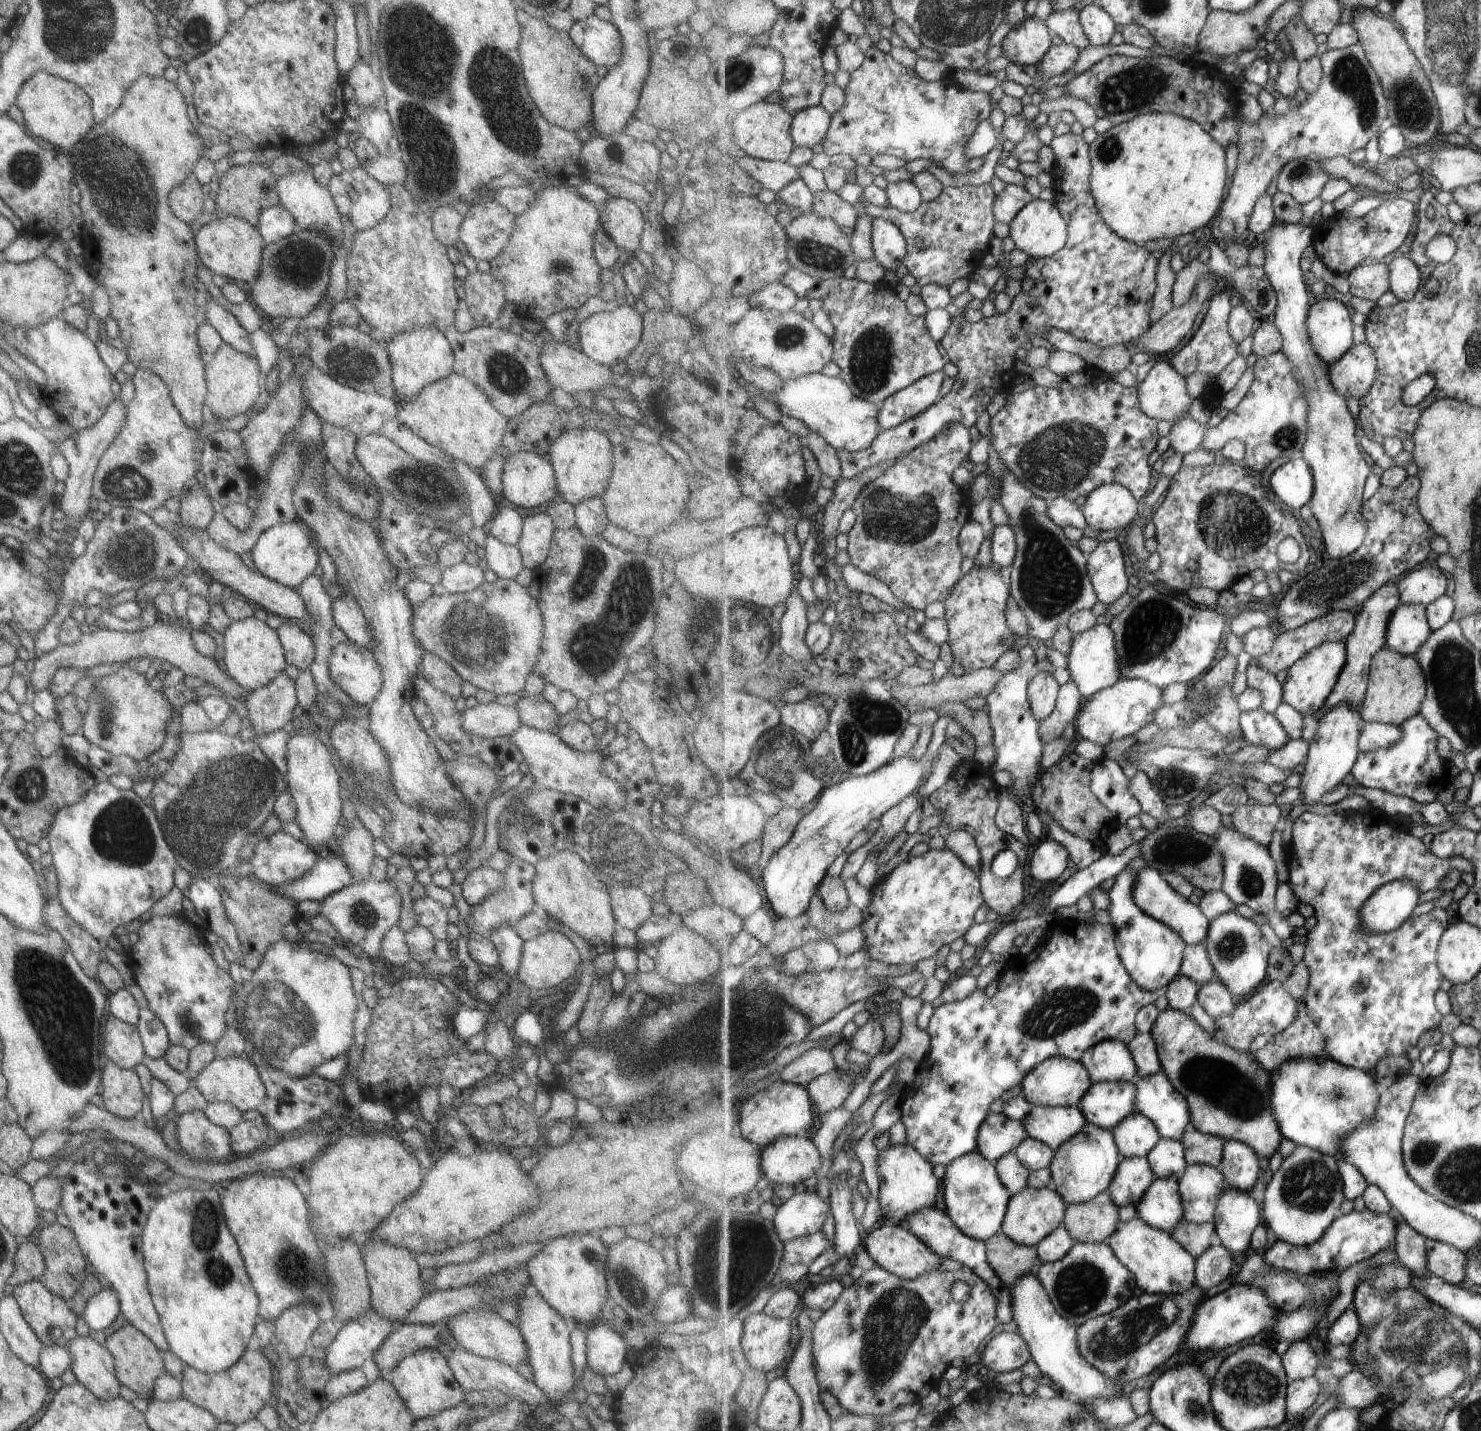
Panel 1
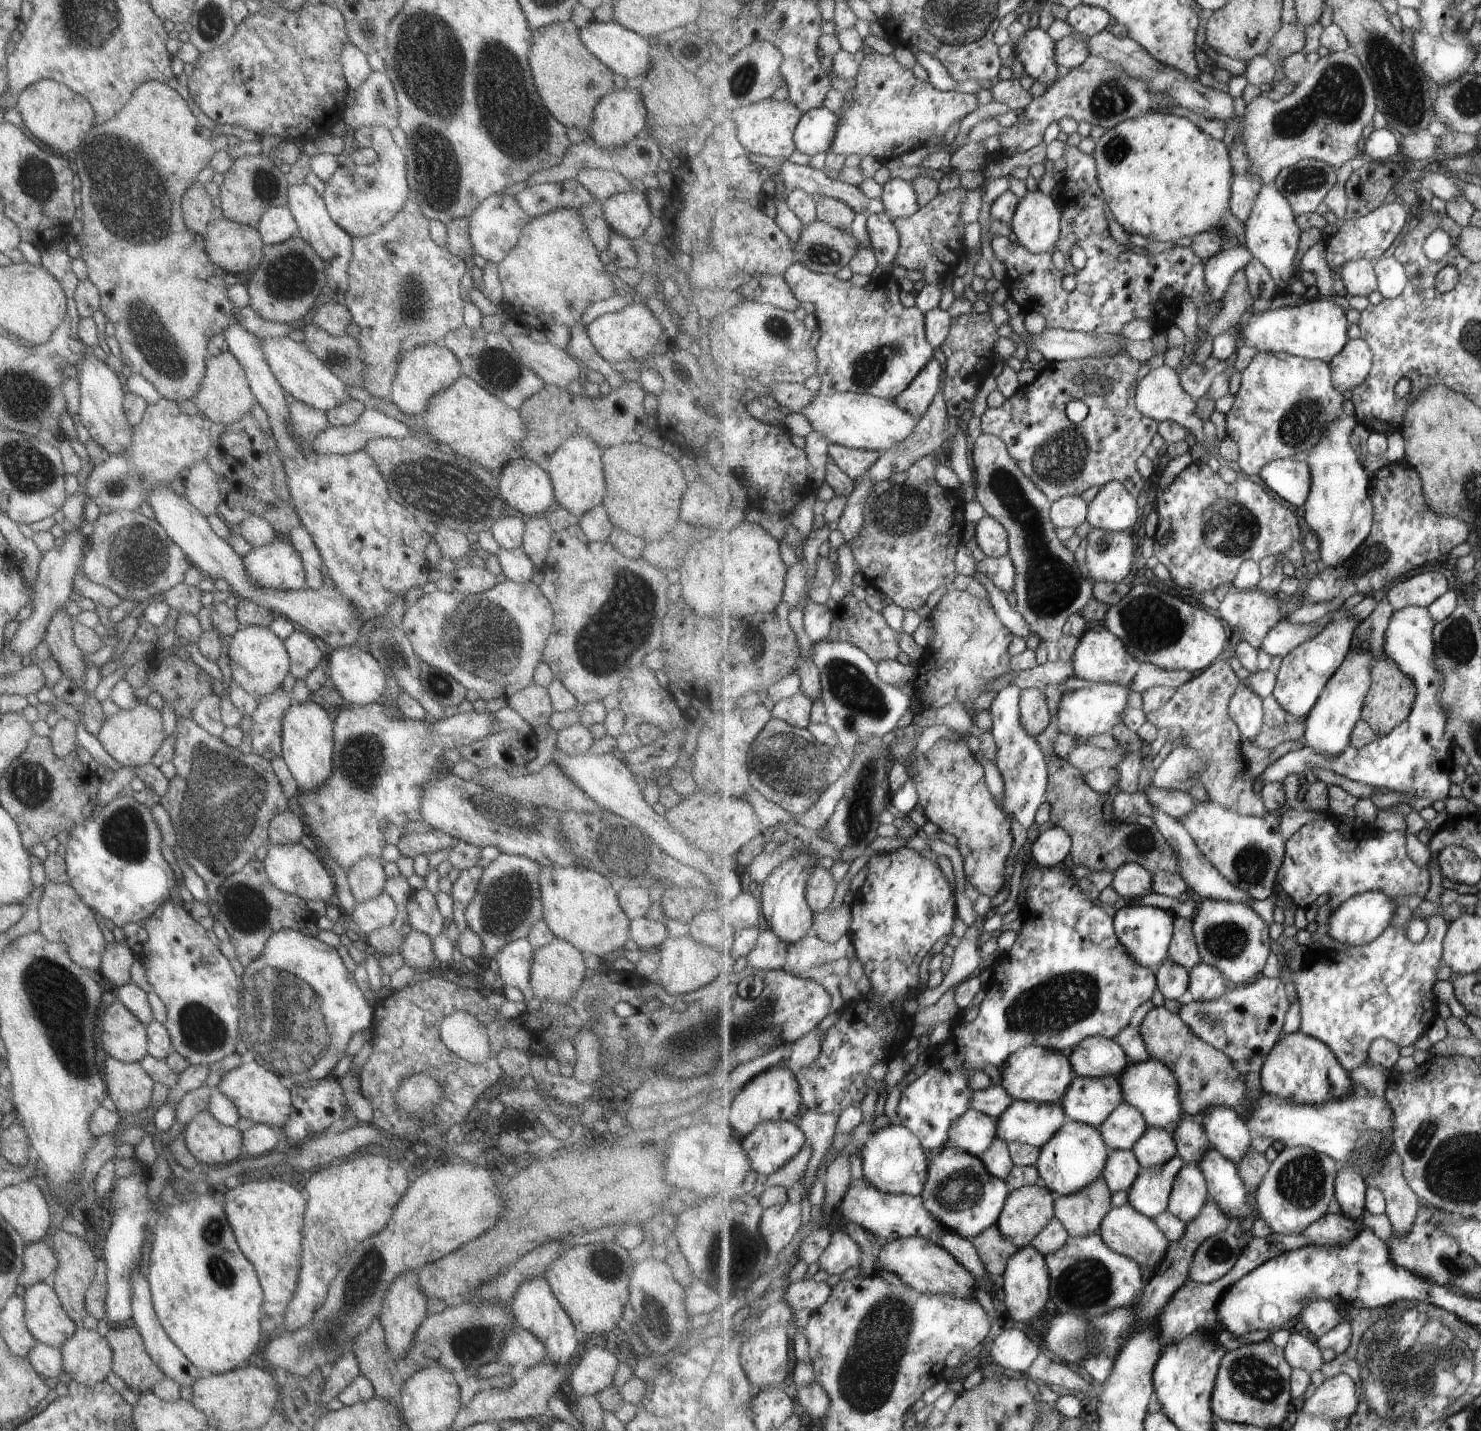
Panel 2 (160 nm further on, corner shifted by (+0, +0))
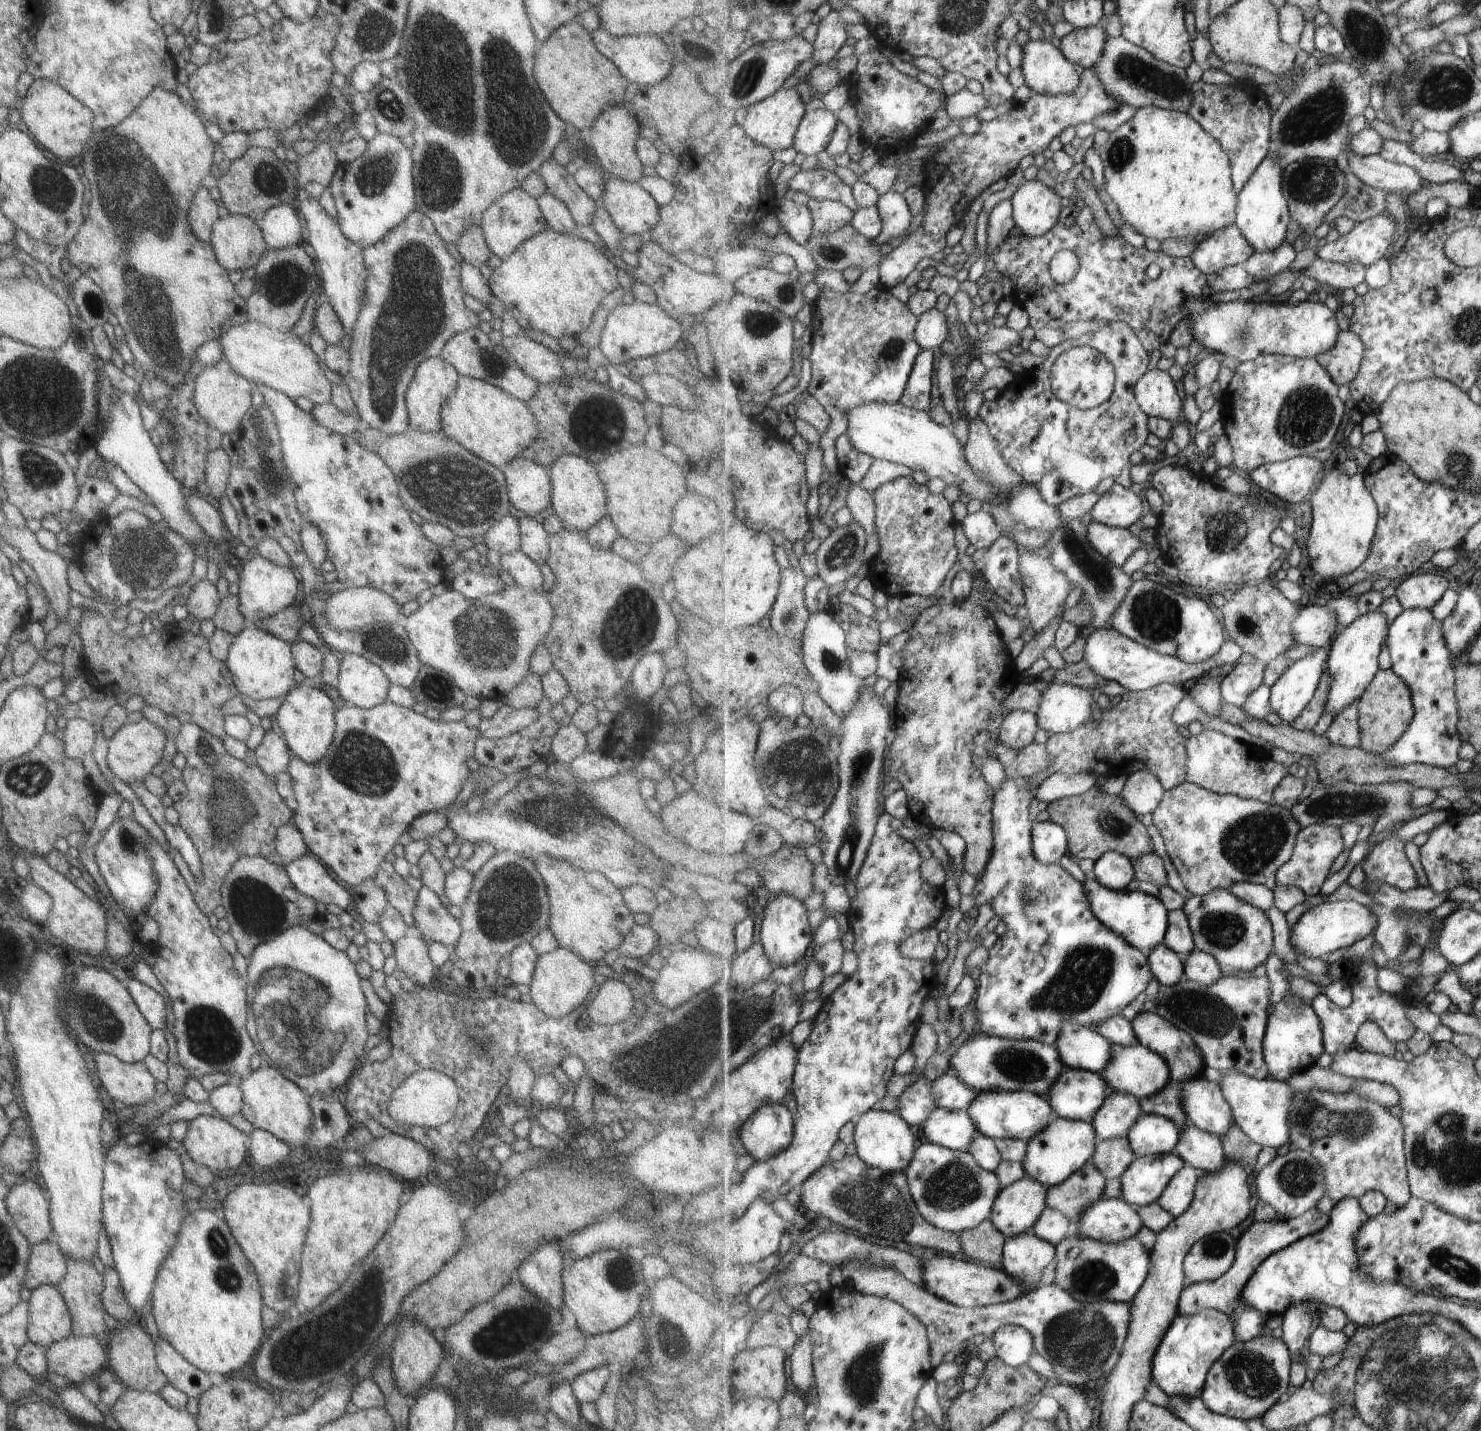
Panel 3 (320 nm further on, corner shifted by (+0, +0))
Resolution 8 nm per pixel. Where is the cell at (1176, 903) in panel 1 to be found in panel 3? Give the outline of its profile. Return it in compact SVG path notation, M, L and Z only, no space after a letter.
M1107 851L1094 861L1091 872L1097 880L1107 888L1117 891L1129 888L1131 880L1136 878L1134 862L1124 854Z

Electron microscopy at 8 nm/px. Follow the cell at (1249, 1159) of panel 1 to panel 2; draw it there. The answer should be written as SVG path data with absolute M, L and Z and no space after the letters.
M1213 1105L1196 1118L1215 1149L1237 1163L1249 1152L1252 1134L1246 1120L1234 1108Z

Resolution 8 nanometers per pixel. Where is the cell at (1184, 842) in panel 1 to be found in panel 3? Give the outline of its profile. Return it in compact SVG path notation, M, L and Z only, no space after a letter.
M1093 786L1083 794L1050 802L1046 810L1050 819L1068 832L1068 852L1074 860L1091 858L1096 861L1107 851L1115 851L1134 861L1144 854L1153 853L1147 826L1132 816L1135 812L1123 800L1121 794L1107 794L1101 787Z

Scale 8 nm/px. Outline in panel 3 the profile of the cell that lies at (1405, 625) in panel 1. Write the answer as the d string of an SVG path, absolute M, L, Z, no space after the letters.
M1404 609L1389 627L1387 646L1391 656L1391 668L1412 689L1414 704L1413 722L1408 731L1393 745L1393 748L1381 753L1392 762L1392 765L1422 764L1453 769L1454 764L1459 762L1463 740L1458 731L1460 712L1455 690L1456 670L1443 625L1443 621L1439 620L1432 610Z

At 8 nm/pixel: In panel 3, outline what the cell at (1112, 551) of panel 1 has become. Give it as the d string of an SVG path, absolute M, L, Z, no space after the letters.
M1095 520L1088 525L1088 537L1103 556L1109 557L1121 568L1141 546L1139 537L1131 529L1117 528Z

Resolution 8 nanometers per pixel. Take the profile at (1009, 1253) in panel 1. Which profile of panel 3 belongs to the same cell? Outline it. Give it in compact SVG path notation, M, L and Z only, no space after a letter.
M991 1219L984 1220L979 1226L960 1233L962 1254L987 1262L992 1266L1001 1266L1003 1263L1003 1247L1007 1237L1000 1229L995 1228Z

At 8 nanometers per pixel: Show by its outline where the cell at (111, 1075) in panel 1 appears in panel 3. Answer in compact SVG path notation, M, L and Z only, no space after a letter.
M94 1051L92 1056L97 1078L113 1100L120 1100L125 1105L133 1106L148 1101L155 1094L153 1084L156 1080L141 1061L124 1063L109 1053L99 1051Z

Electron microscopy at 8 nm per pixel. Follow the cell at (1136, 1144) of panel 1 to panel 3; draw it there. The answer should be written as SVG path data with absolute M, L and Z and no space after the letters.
M1111 1090L1091 1121L1100 1140L1113 1140L1126 1137L1144 1114L1134 1094Z

